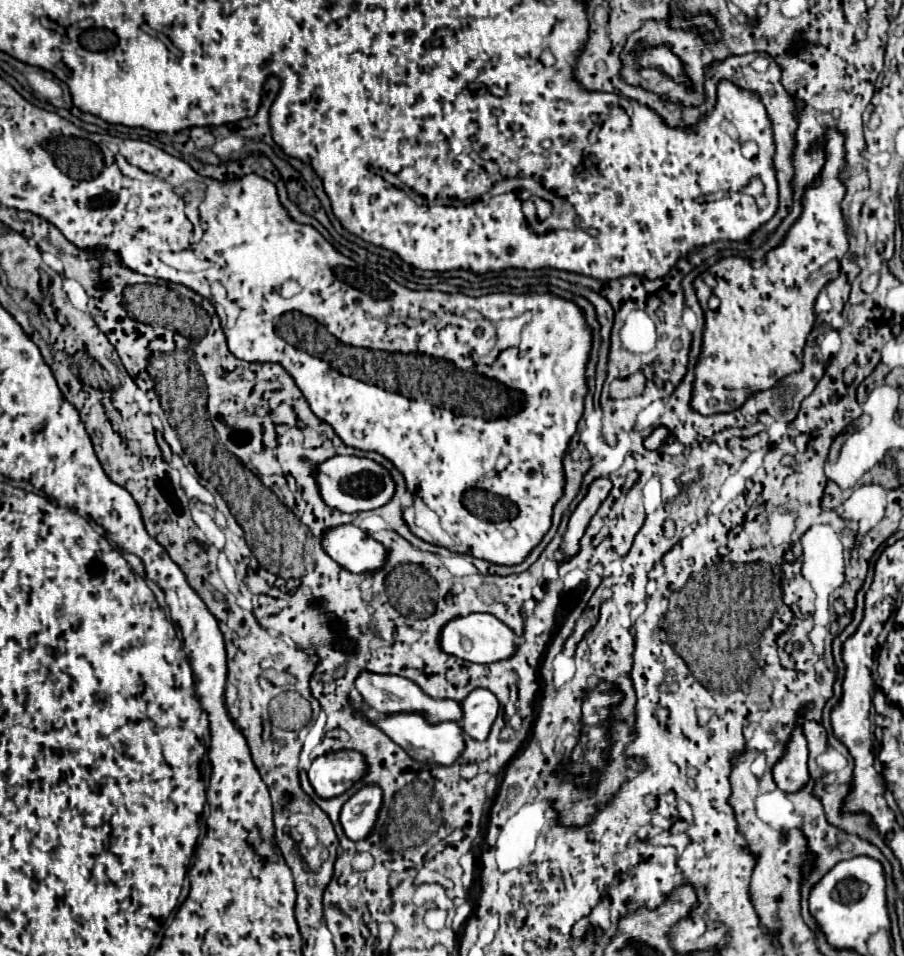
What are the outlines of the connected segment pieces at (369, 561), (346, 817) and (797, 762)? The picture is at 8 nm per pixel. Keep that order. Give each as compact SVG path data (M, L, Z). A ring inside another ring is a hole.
M355 524L333 528L323 538L325 552L353 574L375 572L385 566L389 550Z
M379 786L361 788L341 810L341 824L351 840L365 840L377 822L383 792Z
M799 726L795 728L789 740L785 756L775 764L773 778L775 778L775 784L787 794L799 792L809 782L811 776L809 776L809 770L805 768L805 736L801 734Z

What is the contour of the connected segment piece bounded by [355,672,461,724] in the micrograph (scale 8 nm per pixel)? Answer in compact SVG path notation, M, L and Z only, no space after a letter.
M363 672L357 682L355 682L359 694L363 696L363 700L377 710L379 714L391 716L393 712L417 712L421 716L425 716L425 720L429 720L429 724L439 724L439 722L449 722L449 720L461 720L461 704L455 700L433 700L431 696L427 696L415 682L407 680L407 678L399 678L399 676L381 676L381 674L371 674L371 672Z

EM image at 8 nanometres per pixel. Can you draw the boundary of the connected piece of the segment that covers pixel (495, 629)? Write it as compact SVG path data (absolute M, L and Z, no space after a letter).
M469 614L465 618L455 618L451 620L443 630L441 630L441 648L457 658L469 660L469 662L497 662L497 660L507 660L513 656L517 650L515 644L515 632L497 620L493 614Z

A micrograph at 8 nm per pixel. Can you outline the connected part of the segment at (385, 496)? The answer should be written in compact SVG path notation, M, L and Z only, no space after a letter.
M335 456L317 468L317 484L325 504L341 512L357 514L363 510L375 510L385 506L395 494L395 480L381 464L369 458L357 456Z

